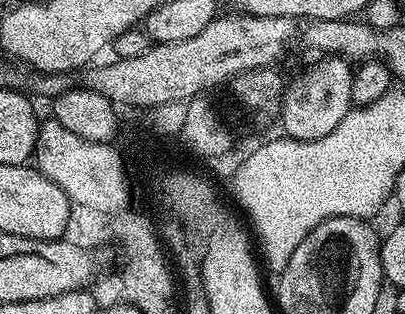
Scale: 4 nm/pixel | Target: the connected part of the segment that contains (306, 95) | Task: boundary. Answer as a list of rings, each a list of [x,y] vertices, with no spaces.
[[[334,55],[322,56],[308,65],[288,82],[280,96],[278,117],[285,137],[304,140],[316,140],[326,136],[336,128],[352,108],[351,92],[353,67],[344,58]]]

